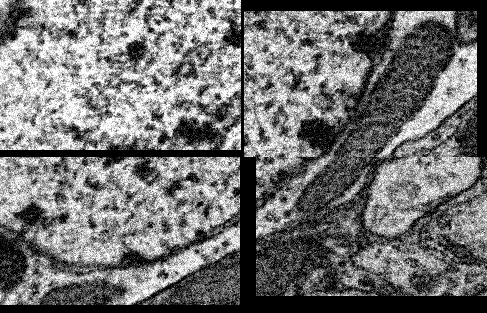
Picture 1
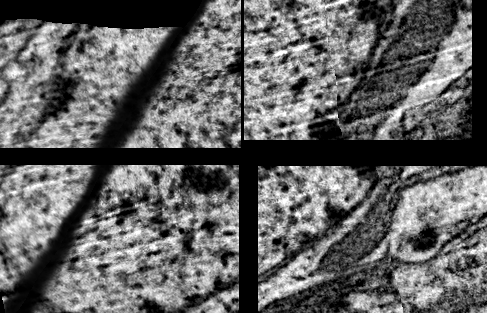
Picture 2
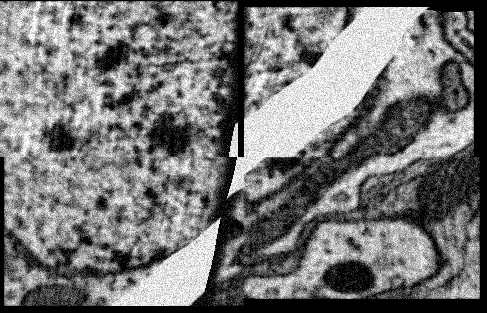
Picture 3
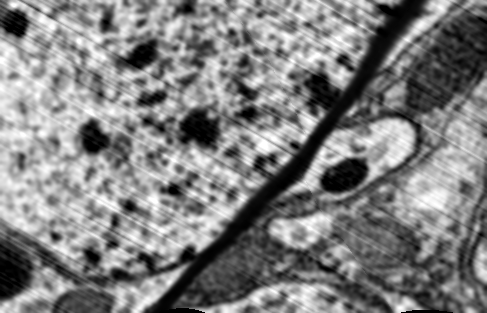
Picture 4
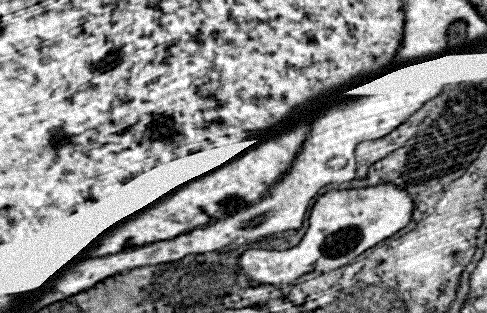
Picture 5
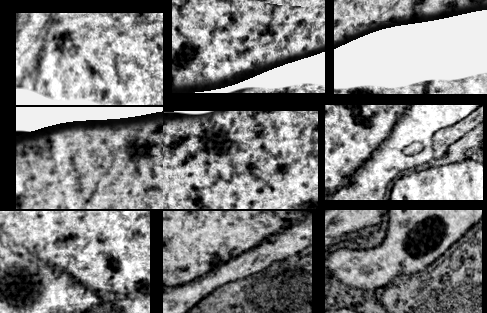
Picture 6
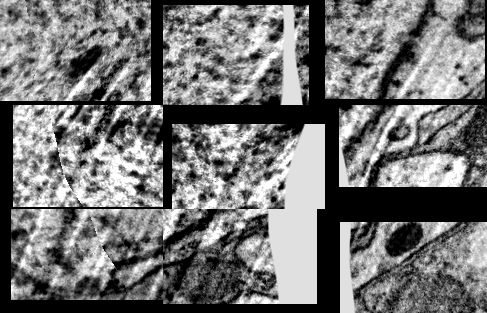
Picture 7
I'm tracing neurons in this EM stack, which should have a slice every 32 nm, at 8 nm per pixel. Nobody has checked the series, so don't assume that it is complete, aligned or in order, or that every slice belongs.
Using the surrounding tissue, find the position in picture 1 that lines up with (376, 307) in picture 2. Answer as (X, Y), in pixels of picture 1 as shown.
(344, 249)

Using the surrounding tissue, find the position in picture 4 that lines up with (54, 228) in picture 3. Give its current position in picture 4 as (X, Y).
(83, 238)

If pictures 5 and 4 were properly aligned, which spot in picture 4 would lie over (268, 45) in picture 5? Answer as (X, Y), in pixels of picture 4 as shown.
(276, 6)

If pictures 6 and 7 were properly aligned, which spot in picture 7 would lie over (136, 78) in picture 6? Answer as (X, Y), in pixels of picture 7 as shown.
(47, 53)

